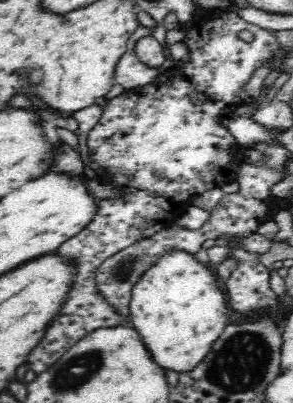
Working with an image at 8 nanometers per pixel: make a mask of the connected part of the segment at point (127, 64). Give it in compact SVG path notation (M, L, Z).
M139 24L129 38L125 53L117 62L114 79L124 88L136 88L147 85L159 75L159 67L151 67L137 57L134 45L143 35L151 35L154 29L151 26Z

